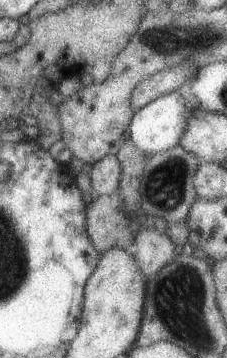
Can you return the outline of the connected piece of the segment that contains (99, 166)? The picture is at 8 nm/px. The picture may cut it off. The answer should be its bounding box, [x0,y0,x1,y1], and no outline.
[90,155,121,195]

